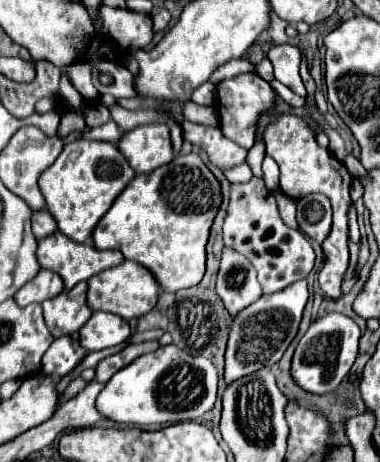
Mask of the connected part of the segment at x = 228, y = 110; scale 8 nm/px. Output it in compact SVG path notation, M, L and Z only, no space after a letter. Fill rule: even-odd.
M244 73L234 79L226 79L226 81L218 83L217 100L216 108L220 115L222 133L244 149L250 149L256 143L258 119L276 109L276 95L274 95L272 85L268 81L264 81L262 77L258 77L256 73ZM220 103L222 103L222 111L220 111Z

